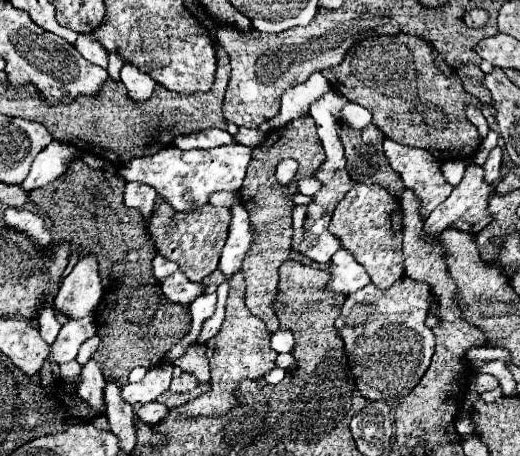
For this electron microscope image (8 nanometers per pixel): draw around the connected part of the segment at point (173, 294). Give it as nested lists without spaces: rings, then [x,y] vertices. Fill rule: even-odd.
[[[176,270],[174,274],[170,274],[168,278],[162,280],[162,292],[172,302],[190,304],[190,302],[194,302],[194,298],[204,294],[204,286],[190,282],[182,270]]]

